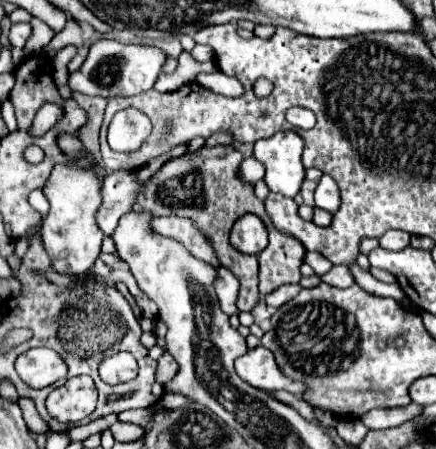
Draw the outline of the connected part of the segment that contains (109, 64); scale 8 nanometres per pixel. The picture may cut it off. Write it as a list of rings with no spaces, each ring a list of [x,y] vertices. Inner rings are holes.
[[[110,39],[96,41],[82,67],[68,75],[68,87],[70,91],[82,93],[82,95],[98,95],[98,97],[128,97],[138,95],[142,91],[152,89],[154,81],[158,79],[162,65],[166,61],[166,55],[156,47],[138,47],[138,45],[124,45]]]

